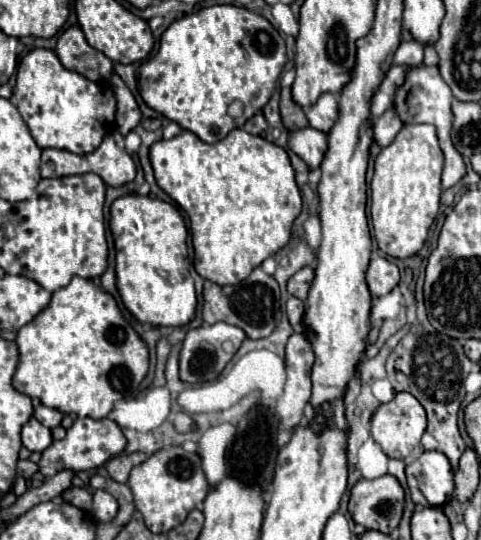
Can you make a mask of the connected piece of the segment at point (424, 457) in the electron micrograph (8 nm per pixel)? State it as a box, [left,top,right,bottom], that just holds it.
[408,451,454,507]

